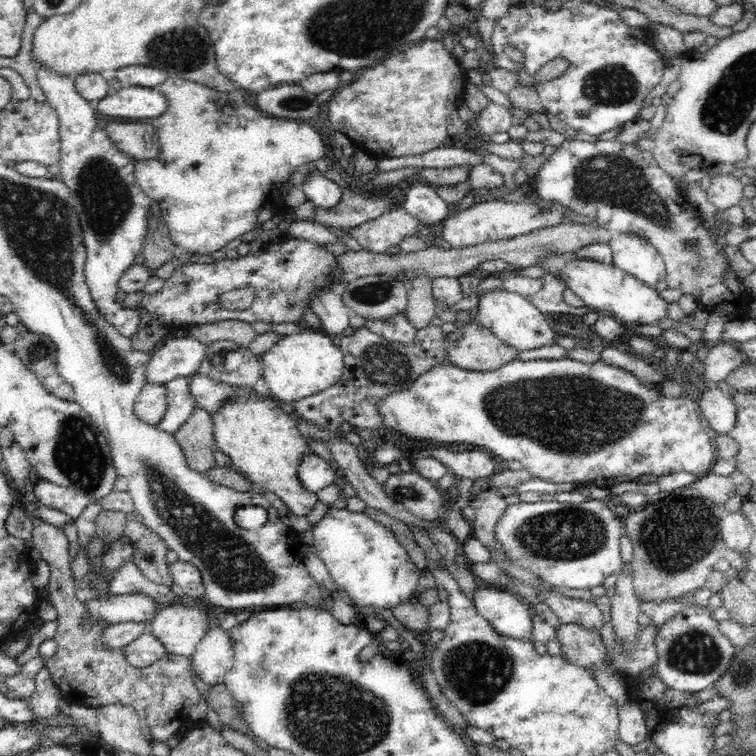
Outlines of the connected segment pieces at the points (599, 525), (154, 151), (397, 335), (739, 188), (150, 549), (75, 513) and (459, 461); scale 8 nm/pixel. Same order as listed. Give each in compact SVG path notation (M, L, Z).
M591 499L580 504L561 503L558 501L523 502L510 504L504 515L498 520L494 533L510 563L542 578L554 586L566 586L576 590L590 590L603 584L604 579L622 567L620 557L620 537L624 529L623 518L618 518L603 500Z
M108 122L104 129L114 146L135 160L156 159L159 155L159 138L152 124Z
M396 314L388 320L366 319L368 330L383 336L386 340L409 345L415 341L418 329L408 321L406 316Z
M718 174L711 179L707 198L718 210L738 205L744 194L745 182L729 174Z
M129 517L123 532L131 540L133 561L148 579L170 587L173 582L172 571L166 559L168 544L156 535L150 527Z
M36 479L33 491L36 499L44 506L60 510L74 520L82 516L82 512L91 500L84 493L76 492L65 486L58 486L44 479Z
M442 446L431 448L420 448L422 456L437 458L442 464L452 469L458 479L471 478L473 481L478 478L486 478L494 474L494 459L491 455L480 450L466 450L466 452L450 452Z

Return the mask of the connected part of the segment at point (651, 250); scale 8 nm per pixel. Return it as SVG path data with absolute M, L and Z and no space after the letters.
M615 233L609 246L613 251L613 266L634 276L654 291L668 289L664 260L649 240L640 235Z

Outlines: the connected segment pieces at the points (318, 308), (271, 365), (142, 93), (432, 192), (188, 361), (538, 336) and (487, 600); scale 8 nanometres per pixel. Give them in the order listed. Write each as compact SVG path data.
M324 288L312 296L312 311L318 315L328 334L341 337L350 332L350 310L344 305L340 289Z
M312 327L290 336L281 336L278 342L261 356L260 361L270 393L285 403L293 403L337 384L345 365L340 346L334 346L326 334L316 332L316 328Z
M140 86L119 87L98 101L100 114L126 120L156 118L166 107L166 97L160 91Z
M417 180L410 183L403 208L423 224L435 227L449 216L448 205L437 193L436 186Z
M166 334L166 341L150 357L147 365L147 383L170 382L178 376L190 377L198 373L200 364L206 356L206 345L191 335L185 337Z
M492 290L480 296L480 304L477 306L480 312L479 325L486 327L502 341L516 347L519 351L540 348L544 345L555 344L558 334L554 332L545 316L531 304L525 296L516 291Z
M488 584L473 592L478 614L508 638L532 638L532 607L519 596Z

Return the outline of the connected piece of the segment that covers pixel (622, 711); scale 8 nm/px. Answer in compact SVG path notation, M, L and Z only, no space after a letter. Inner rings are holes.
M618 703L618 716L620 718L619 737L624 744L634 747L646 740L646 733L648 733L646 716L636 704Z

